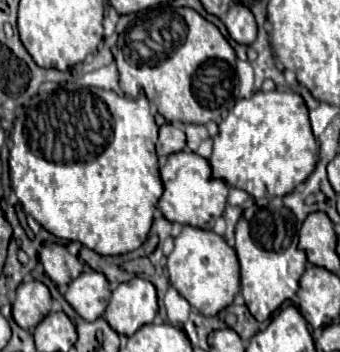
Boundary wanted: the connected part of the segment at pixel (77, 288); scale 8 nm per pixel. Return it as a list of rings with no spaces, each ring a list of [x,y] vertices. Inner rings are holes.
[[[86,268],[76,280],[70,282],[64,298],[84,320],[96,320],[108,306],[110,286],[100,272]]]

